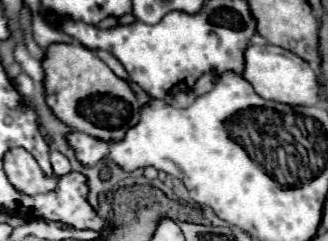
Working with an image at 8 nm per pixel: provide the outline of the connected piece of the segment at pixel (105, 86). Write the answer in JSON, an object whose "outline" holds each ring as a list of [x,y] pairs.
{"outline":[[[50,44],[44,50],[42,70],[46,104],[66,126],[102,140],[120,140],[128,128],[136,126],[140,102],[132,88],[82,44]]]}

